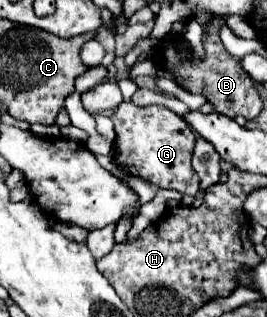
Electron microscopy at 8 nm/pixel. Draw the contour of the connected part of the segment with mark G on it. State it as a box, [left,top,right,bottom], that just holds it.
[111,103,199,195]

